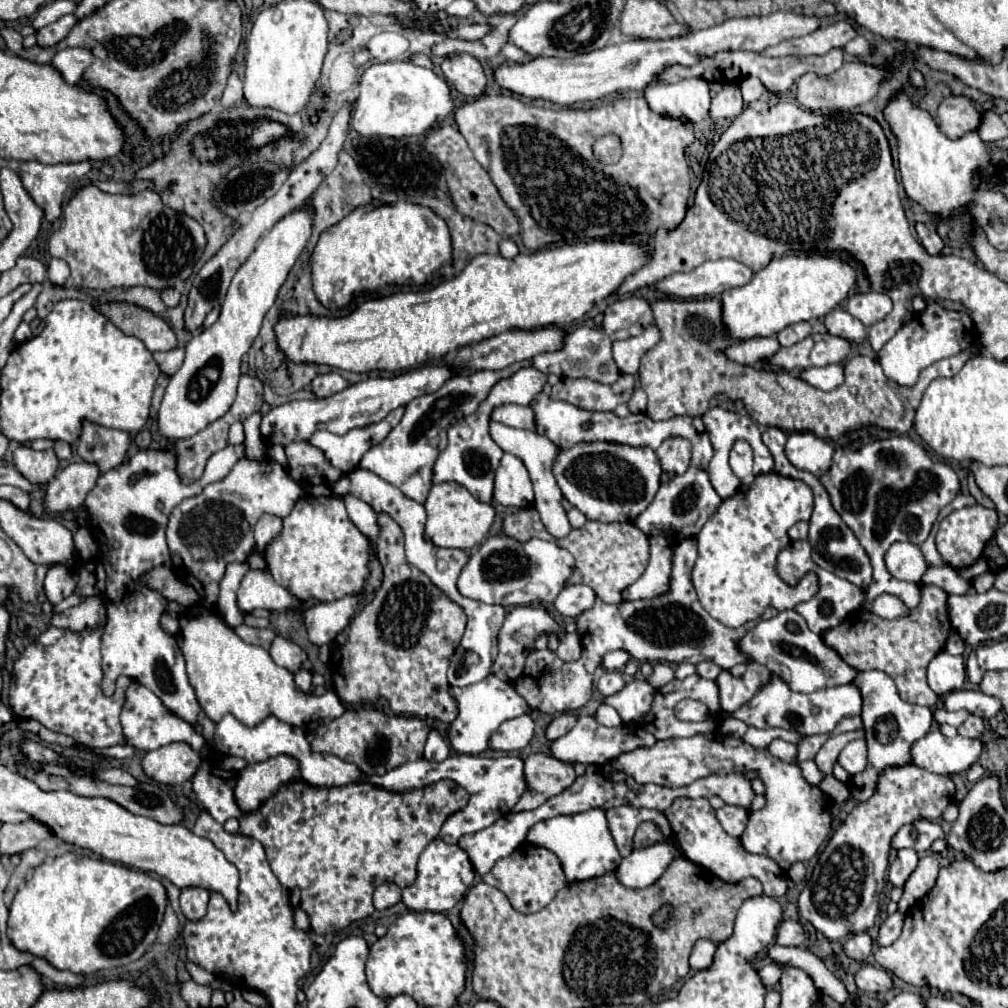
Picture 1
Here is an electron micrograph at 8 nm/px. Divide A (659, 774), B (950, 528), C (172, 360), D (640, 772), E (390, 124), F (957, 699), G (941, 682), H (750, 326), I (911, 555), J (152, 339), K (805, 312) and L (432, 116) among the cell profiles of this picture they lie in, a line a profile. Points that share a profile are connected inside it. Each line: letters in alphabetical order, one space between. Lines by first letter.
A D
B
C
E L
F
G
H K
I
J

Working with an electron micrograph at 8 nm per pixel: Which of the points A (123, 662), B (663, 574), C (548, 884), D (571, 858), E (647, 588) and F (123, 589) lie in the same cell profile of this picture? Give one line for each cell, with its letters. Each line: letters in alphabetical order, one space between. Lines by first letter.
A F
B E
C
D

